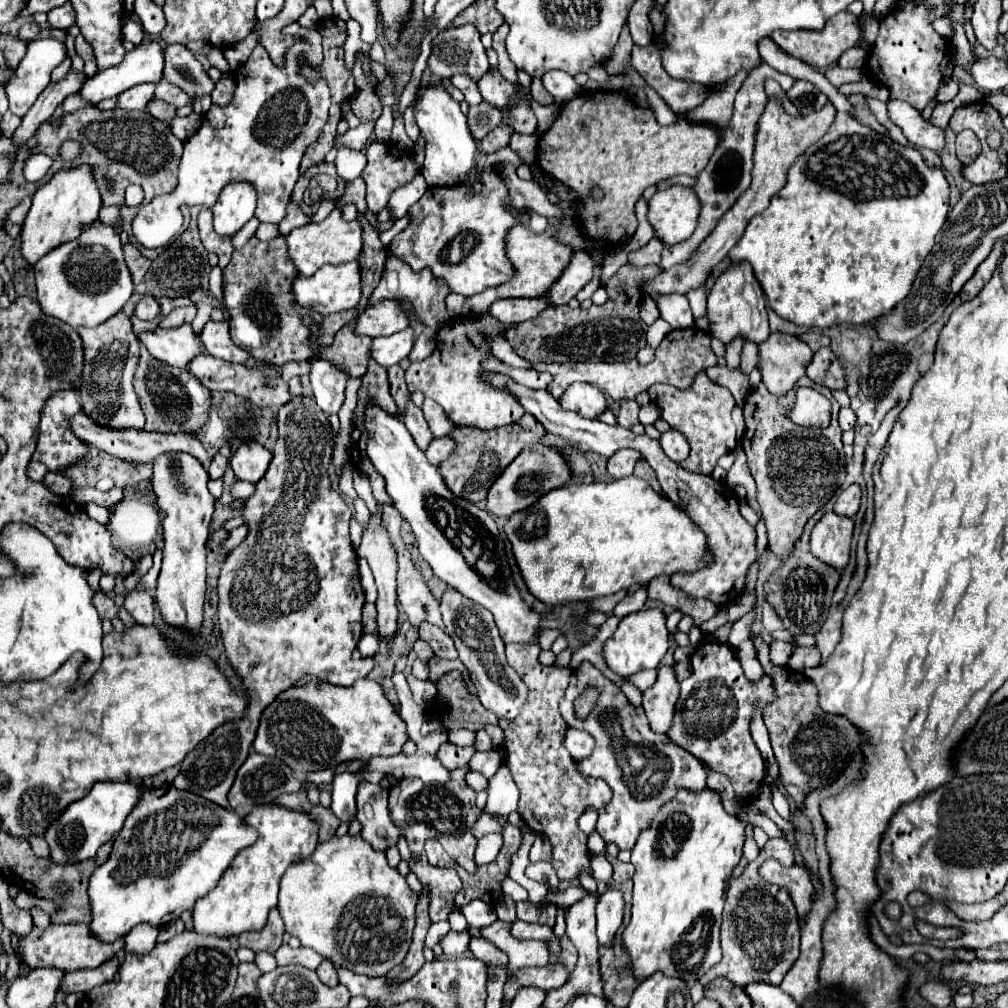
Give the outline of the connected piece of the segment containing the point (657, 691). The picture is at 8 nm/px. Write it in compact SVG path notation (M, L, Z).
M659 666L655 684L643 692L643 708L647 712L651 730L667 732L675 714L675 702L679 698L679 682L673 666Z

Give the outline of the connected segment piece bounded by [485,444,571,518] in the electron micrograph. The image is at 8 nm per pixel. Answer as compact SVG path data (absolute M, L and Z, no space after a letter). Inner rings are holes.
M529 444L521 450L521 454L515 458L515 462L511 462L507 466L507 470L495 480L495 486L491 486L491 490L489 490L485 508L493 516L509 518L511 514L525 510L533 502L537 502L549 490L555 490L555 488L567 484L569 478L571 478L571 468L569 468L565 456L555 446Z

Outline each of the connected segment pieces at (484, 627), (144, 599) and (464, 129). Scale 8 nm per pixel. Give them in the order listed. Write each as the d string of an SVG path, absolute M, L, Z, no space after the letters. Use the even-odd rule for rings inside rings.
M451 588L443 592L441 614L443 614L445 632L453 638L455 648L459 652L459 660L469 668L471 680L479 690L479 702L487 710L491 710L497 718L509 718L509 722L513 722L523 710L523 704L527 700L527 684L505 660L503 640L493 622L493 614L487 612L485 608L475 606L475 602L463 598L463 594Z
M143 590L129 592L127 598L125 598L125 608L135 618L137 624L141 624L141 626L153 624L155 606L153 606L153 598L147 592L143 592Z
M441 86L425 88L417 94L415 118L421 128L421 136L425 138L425 164L421 174L425 176L429 186L455 186L467 182L471 168L475 166L477 142L471 136L465 114L459 110L459 102L455 102Z

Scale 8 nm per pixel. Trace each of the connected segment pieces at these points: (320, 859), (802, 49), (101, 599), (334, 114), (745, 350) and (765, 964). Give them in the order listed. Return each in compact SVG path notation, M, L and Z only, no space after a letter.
M349 834L319 842L309 858L287 868L279 890L279 914L287 932L299 938L301 946L313 948L337 964L371 978L385 976L407 956L415 928L415 906L417 894L407 886L407 880L387 864L385 854L375 852L361 836Z
M839 12L835 14L835 18L827 20L825 28L821 32L811 32L811 30L799 30L799 32L787 32L787 30L775 30L773 32L773 42L785 50L789 56L803 60L805 64L813 66L813 68L827 68L829 64L837 62L839 56L853 48L859 40L859 24L857 24L857 16L849 14L849 12Z
M97 592L93 596L93 606L97 606L97 612L99 612L99 618L101 620L111 620L113 616L117 616L117 606L113 602L113 598Z
M331 108L331 116L329 116L329 122L327 122L323 134L305 150L305 156L303 156L303 162L301 162L301 174L305 174L307 168L323 162L325 154L331 150L331 142L333 142L333 136L337 132L339 120L341 120L341 110Z
M745 342L741 352L741 370L749 375L756 367L758 360L758 345L753 342Z
M785 838L769 840L759 856L747 864L739 878L731 880L727 890L727 902L723 910L721 926L721 950L723 960L711 968L699 982L707 986L715 978L723 976L737 986L747 986L749 982L781 984L783 976L789 972L799 956L799 916L795 904L785 888L777 884L763 884L759 878L759 866L763 860L775 858L781 864L793 864L793 846Z

